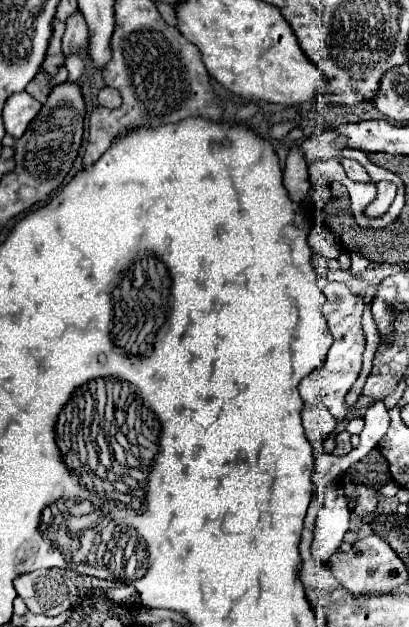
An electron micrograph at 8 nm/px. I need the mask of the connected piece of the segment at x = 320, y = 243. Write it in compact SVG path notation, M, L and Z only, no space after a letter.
M312 227L308 239L312 249L326 259L336 259L342 253L338 239L326 227Z

